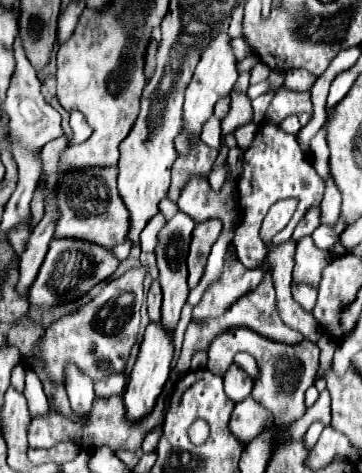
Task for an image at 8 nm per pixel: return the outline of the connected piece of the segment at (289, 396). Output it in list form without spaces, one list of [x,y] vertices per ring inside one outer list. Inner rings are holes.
[[[233,328],[227,330],[225,334],[219,334],[209,348],[209,360],[207,360],[207,368],[215,374],[225,374],[227,366],[231,366],[233,356],[237,352],[249,352],[251,356],[255,356],[255,360],[259,362],[261,368],[261,376],[255,380],[255,390],[253,390],[253,398],[265,406],[267,410],[275,412],[275,424],[277,426],[285,426],[291,424],[293,420],[297,420],[303,412],[305,412],[305,404],[303,404],[303,394],[309,386],[313,386],[316,381],[317,368],[320,365],[319,346],[311,340],[301,340],[299,344],[287,348],[285,344],[279,342],[271,342],[269,338],[249,330],[249,328]]]

